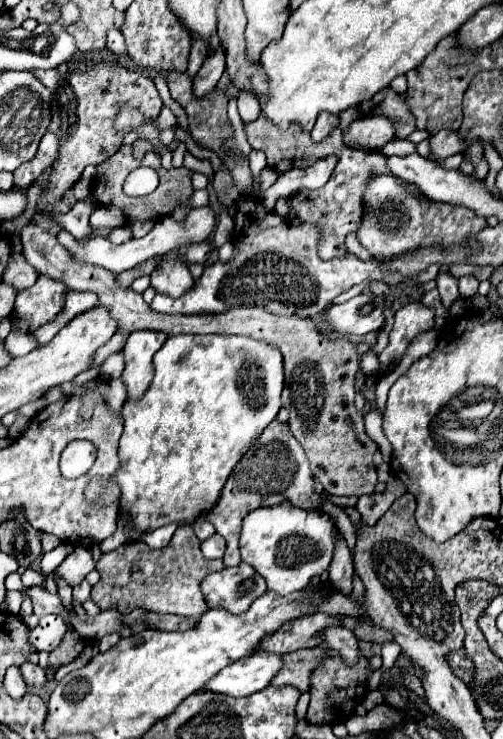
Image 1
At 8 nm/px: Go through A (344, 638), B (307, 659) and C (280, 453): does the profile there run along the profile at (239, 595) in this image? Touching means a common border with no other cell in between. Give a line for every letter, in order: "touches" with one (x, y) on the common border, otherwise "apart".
A: apart
B: apart
C: touches (233, 566)

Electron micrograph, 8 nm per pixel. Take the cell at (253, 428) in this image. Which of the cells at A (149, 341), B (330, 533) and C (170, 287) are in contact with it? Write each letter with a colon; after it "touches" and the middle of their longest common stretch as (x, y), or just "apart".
A: touches (153, 373)
B: apart
C: apart

